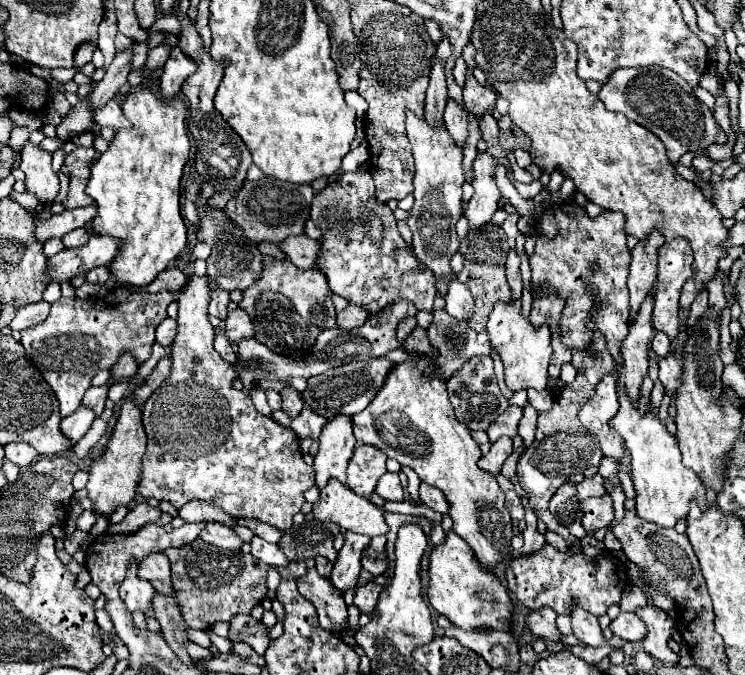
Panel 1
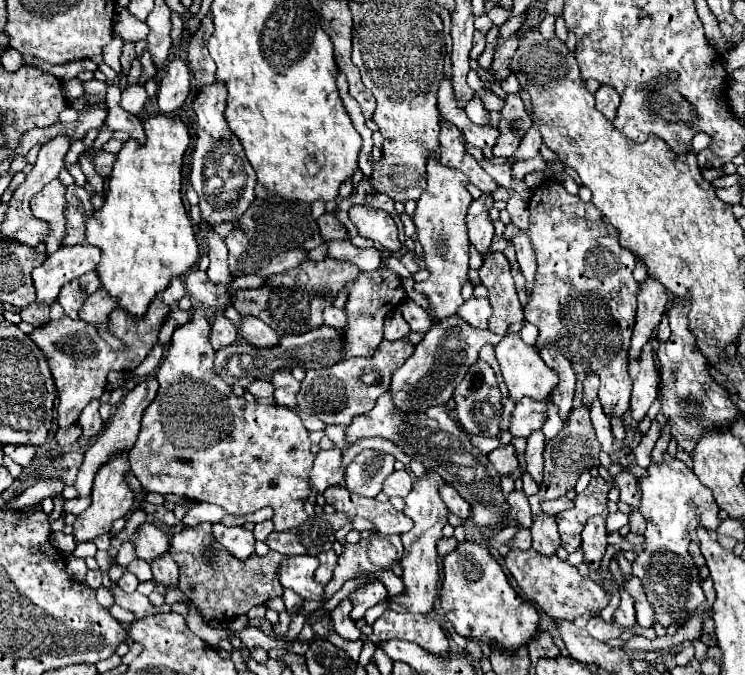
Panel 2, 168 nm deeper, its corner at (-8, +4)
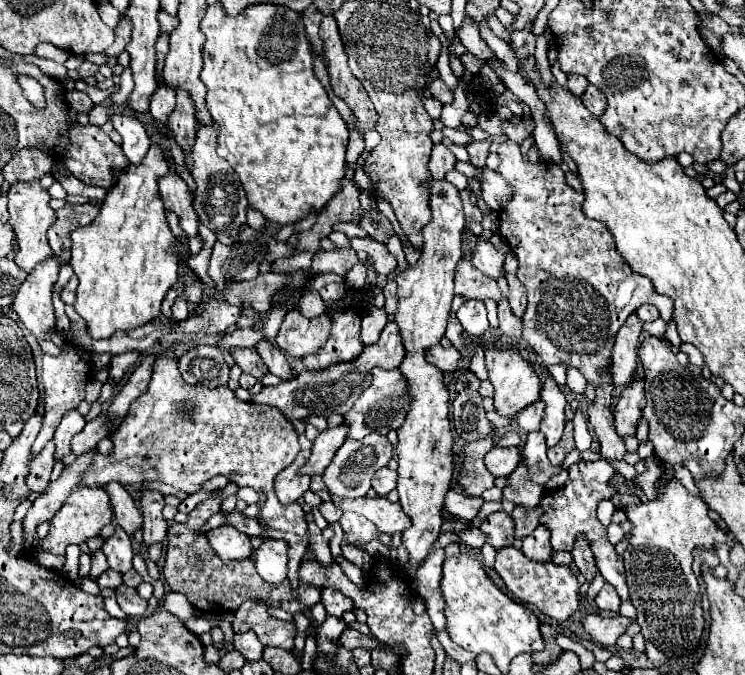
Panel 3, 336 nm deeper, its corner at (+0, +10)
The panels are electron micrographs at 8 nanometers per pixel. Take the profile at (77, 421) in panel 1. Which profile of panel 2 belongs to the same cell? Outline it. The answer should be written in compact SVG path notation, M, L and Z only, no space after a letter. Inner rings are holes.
M74 423L72 427L60 427L56 431L56 437L58 437L58 445L66 447L66 445L70 445L70 443L74 443L74 441L80 439L80 425Z

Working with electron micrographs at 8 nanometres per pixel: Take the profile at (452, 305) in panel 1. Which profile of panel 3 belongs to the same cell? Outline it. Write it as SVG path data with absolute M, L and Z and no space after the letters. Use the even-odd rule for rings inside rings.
M466 301L462 307L456 311L458 321L462 323L464 331L472 337L482 337L490 325L486 319L486 307L482 301Z

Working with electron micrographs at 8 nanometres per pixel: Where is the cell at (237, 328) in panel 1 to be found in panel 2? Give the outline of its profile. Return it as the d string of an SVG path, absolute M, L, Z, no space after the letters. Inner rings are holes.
M242 315L240 335L246 343L254 347L276 347L280 341L280 337L254 315Z

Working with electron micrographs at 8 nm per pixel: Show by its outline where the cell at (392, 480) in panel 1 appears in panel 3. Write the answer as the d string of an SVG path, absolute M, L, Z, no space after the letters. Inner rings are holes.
M388 467L380 469L380 471L372 477L372 489L374 489L380 497L388 495L392 489L396 489L396 471L392 471L392 469L388 469Z

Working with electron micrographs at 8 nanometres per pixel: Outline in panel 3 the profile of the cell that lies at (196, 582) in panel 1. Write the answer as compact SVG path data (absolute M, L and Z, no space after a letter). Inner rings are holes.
M212 491L210 497L196 505L194 511L190 511L186 523L176 523L168 529L168 551L166 551L166 563L162 569L162 575L172 591L178 591L188 597L188 601L204 613L226 613L238 609L244 601L256 599L264 601L270 607L280 607L280 599L292 599L292 589L288 583L280 585L268 585L254 569L254 559L242 559L242 561L230 561L228 565L222 563L212 547L206 541L206 535L198 535L196 531L214 515L220 511L222 505L222 493Z

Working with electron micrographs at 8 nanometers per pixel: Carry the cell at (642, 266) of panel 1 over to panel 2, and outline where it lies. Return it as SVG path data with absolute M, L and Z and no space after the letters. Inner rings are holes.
M648 275L646 281L640 283L636 325L634 325L630 351L628 351L630 357L640 355L644 343L650 339L652 331L660 323L664 309L666 309L666 303L668 303L668 289L658 279L652 279L652 275Z

